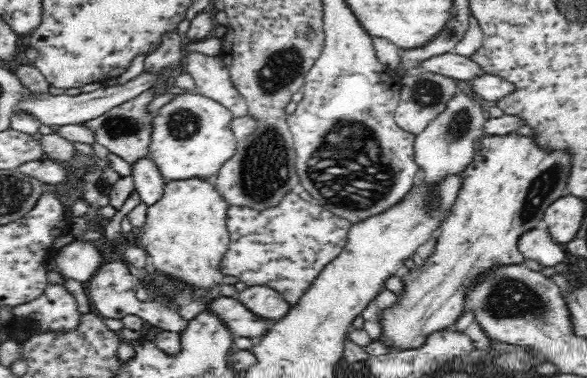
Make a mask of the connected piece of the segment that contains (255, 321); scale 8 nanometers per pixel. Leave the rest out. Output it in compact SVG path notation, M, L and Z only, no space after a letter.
M224 295L208 302L205 310L216 313L226 323L234 337L245 336L250 339L256 336L263 337L272 325L272 319L258 316L242 304L242 301Z

